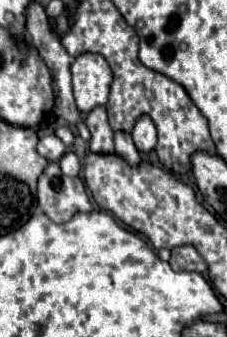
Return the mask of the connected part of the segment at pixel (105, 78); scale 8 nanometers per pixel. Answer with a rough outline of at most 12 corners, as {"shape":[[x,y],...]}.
{"shape":[[103,55],[71,65],[81,113],[107,103],[113,71]]}

